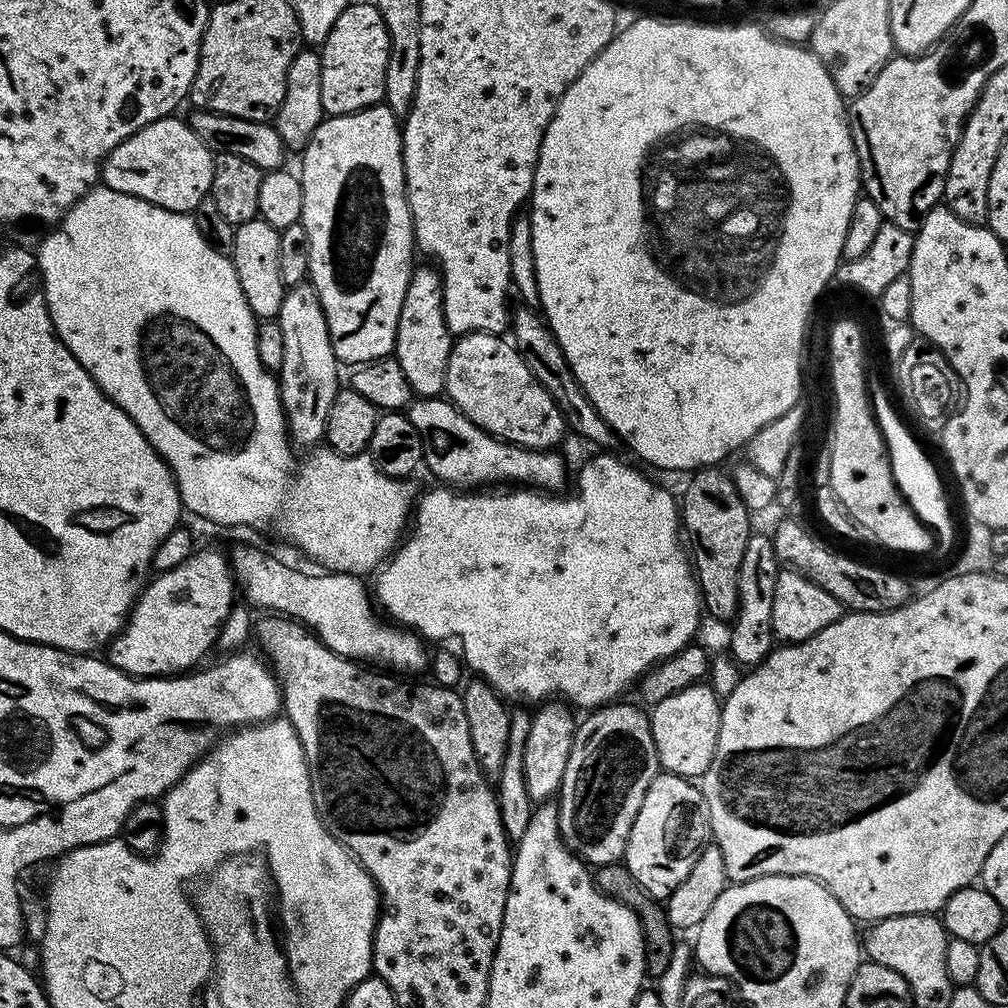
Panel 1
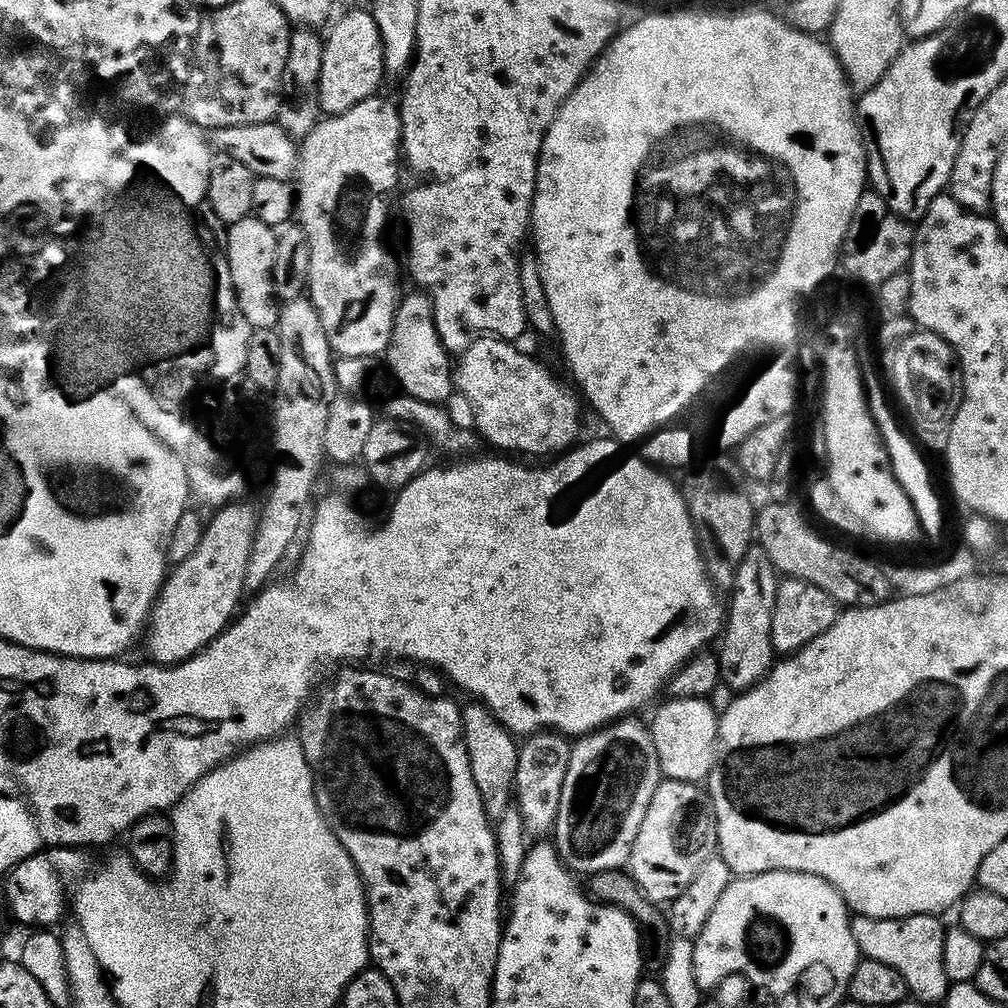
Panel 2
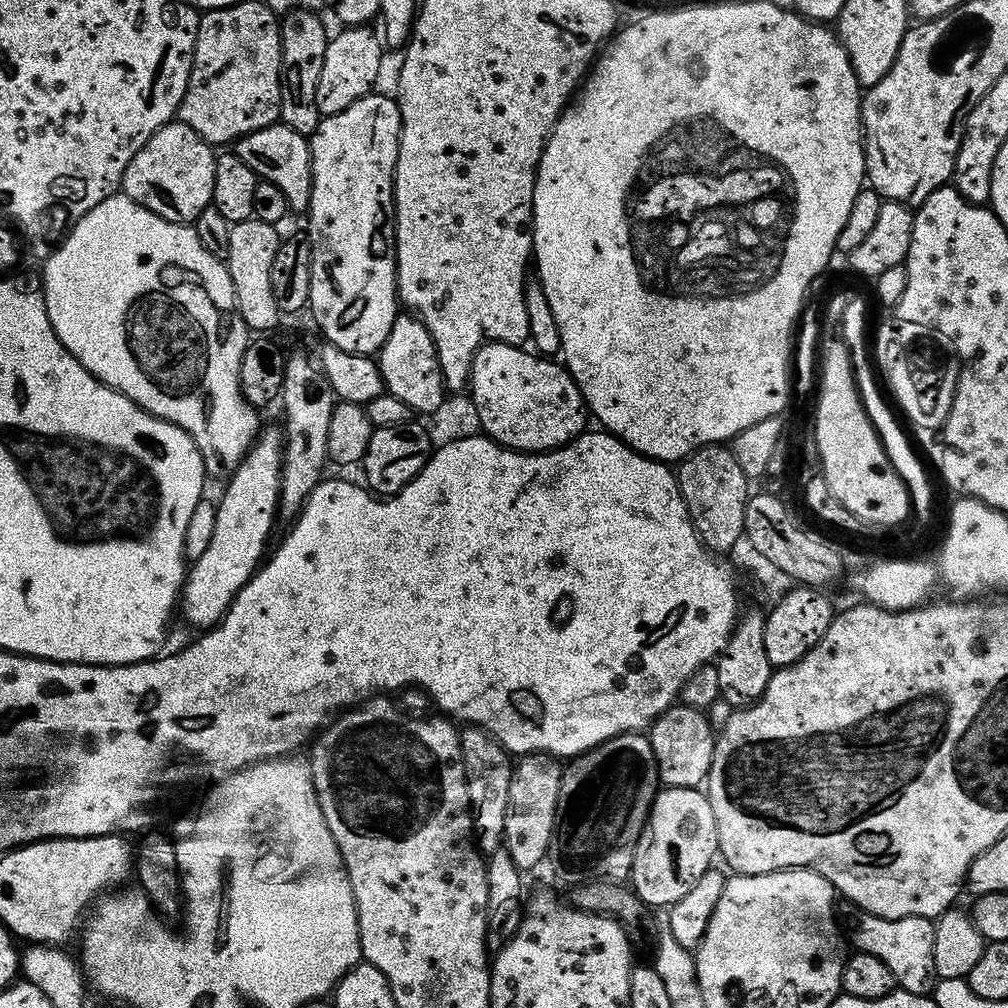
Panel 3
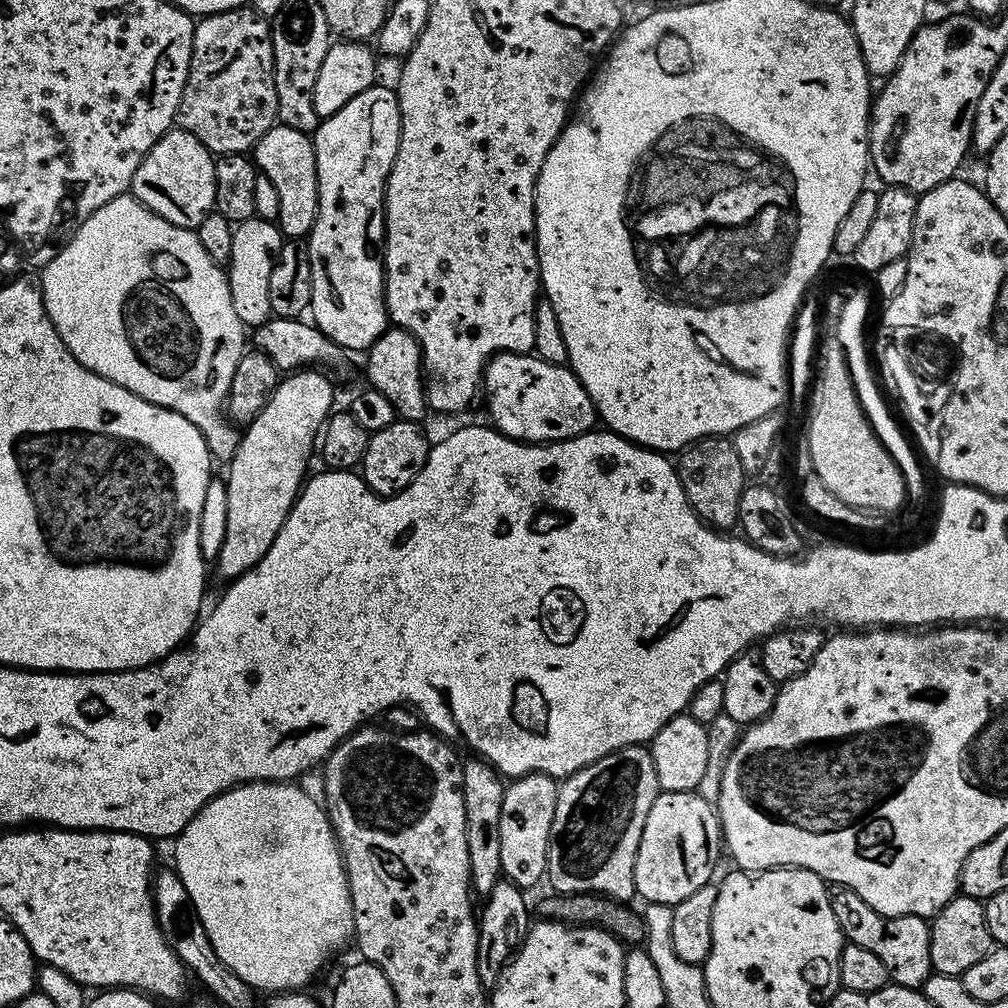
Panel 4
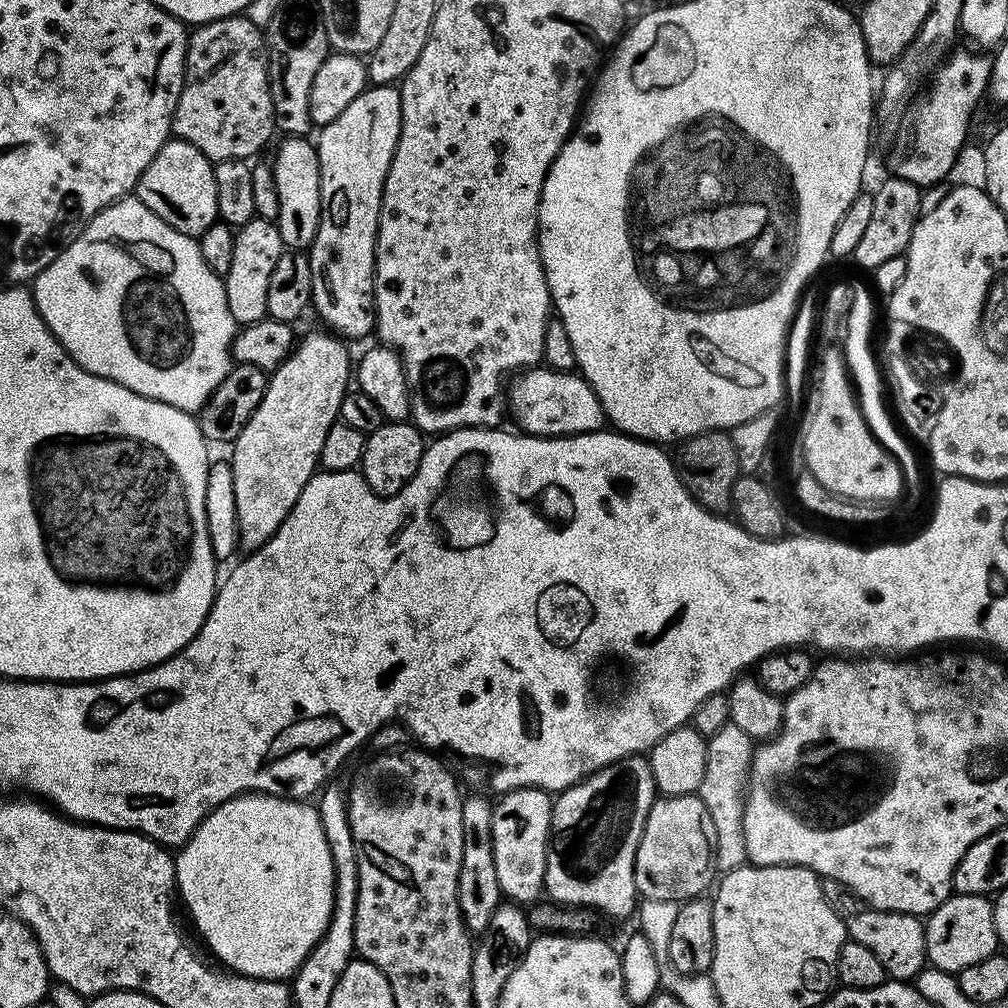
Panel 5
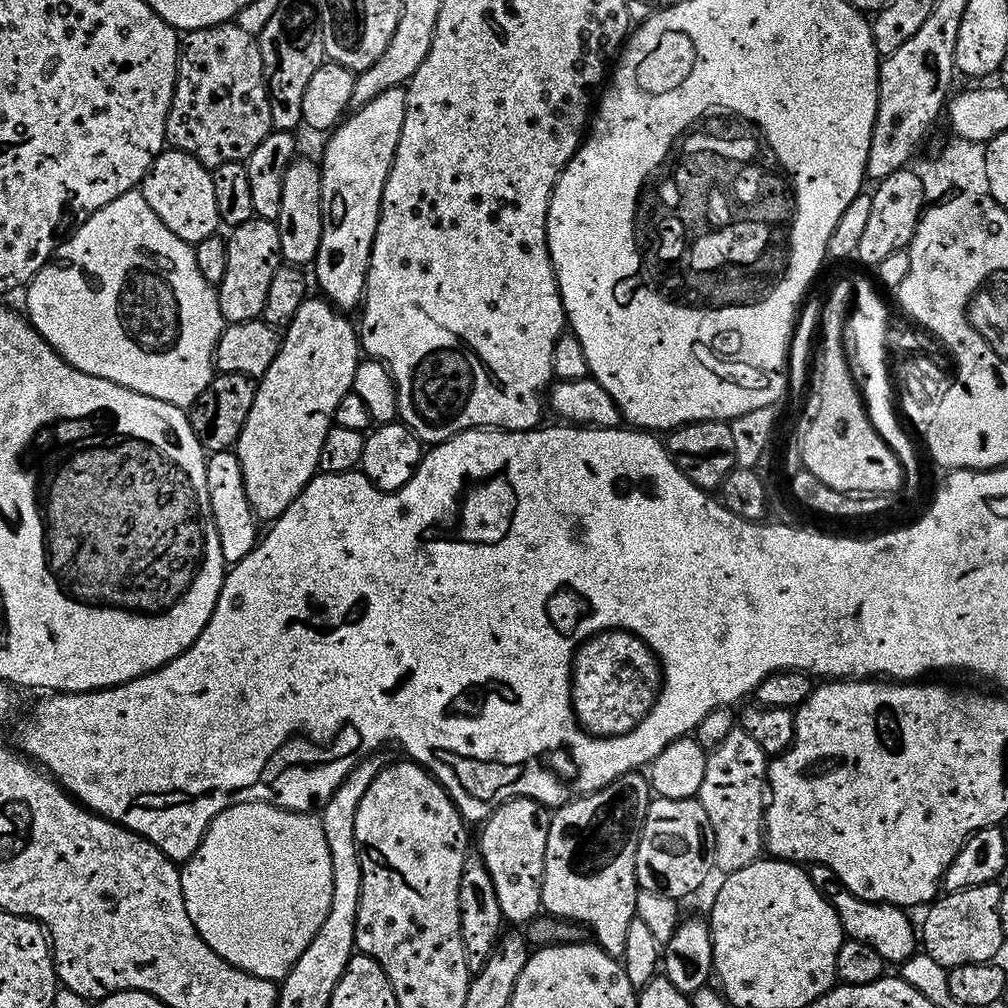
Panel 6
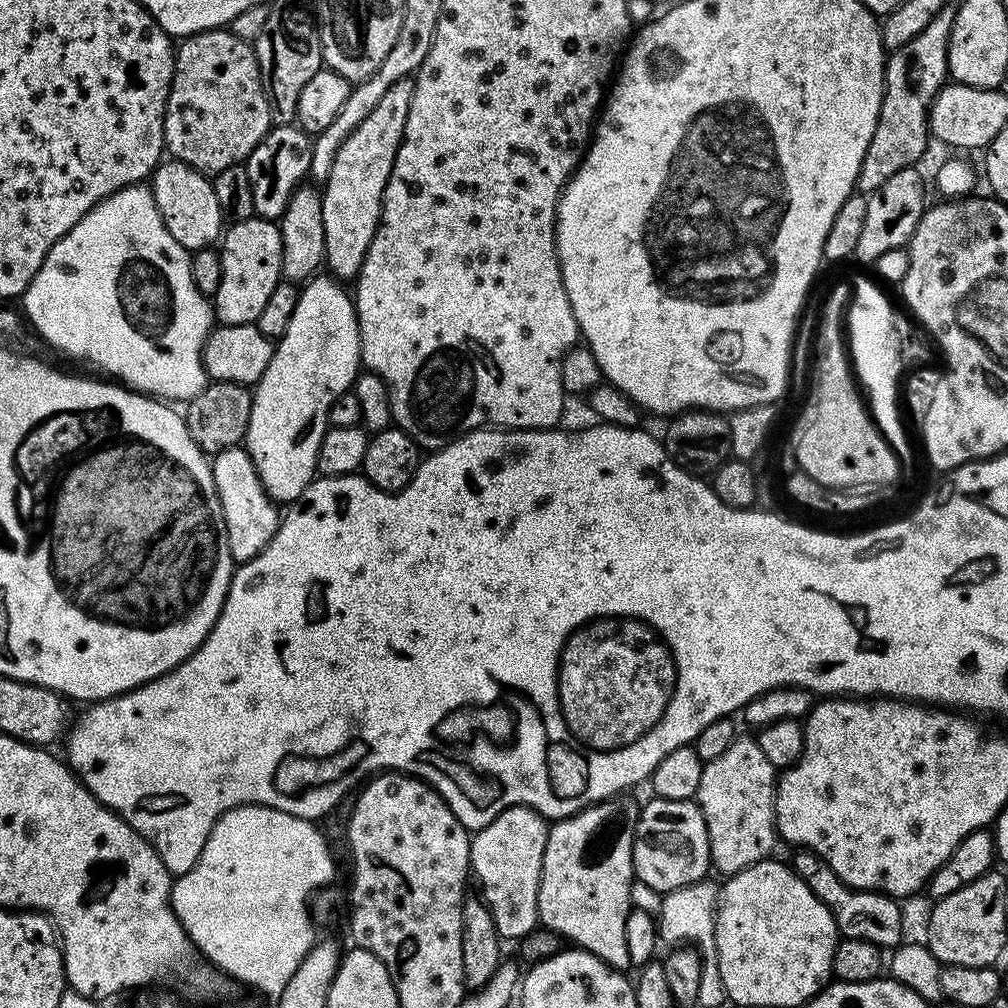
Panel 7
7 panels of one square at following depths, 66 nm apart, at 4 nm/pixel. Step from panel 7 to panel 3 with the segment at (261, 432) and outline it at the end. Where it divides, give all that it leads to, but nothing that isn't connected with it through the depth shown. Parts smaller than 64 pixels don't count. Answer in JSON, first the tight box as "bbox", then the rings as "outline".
{"bbox":[178,427,281,630],"outline":[[[279,427],[266,429],[261,436],[259,433],[255,437],[252,447],[248,449],[240,465],[227,477],[228,485],[224,488],[224,497],[216,504],[214,534],[210,534],[210,546],[206,546],[206,550],[202,550],[202,558],[198,558],[187,569],[184,587],[178,601],[182,612],[184,608],[185,618],[194,627],[200,628],[196,630],[207,630],[223,618],[240,587],[256,573],[256,569],[265,559],[264,547],[268,544],[268,535],[271,534],[275,522],[278,522],[281,449],[281,429]]]}

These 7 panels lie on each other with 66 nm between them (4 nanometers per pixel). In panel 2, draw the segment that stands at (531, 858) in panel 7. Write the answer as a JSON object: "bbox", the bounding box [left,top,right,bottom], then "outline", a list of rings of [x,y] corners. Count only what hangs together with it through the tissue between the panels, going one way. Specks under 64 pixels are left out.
{"bbox":[514,730,572,838],"outline":[[[551,730],[535,733],[519,745],[518,770],[514,785],[514,806],[522,814],[524,831],[529,837],[540,838],[543,832],[553,831],[558,802],[562,798],[562,778],[570,762],[572,744],[569,737]]]}

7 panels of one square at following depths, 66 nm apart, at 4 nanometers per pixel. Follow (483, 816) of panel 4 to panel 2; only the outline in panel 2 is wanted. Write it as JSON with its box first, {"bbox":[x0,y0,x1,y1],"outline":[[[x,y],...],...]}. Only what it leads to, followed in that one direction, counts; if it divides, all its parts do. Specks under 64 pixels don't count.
{"bbox":[462,702,518,818],"outline":[[[468,702],[462,708],[464,723],[464,741],[466,752],[470,758],[470,772],[474,774],[474,786],[478,786],[478,794],[482,794],[482,806],[489,818],[499,818],[502,810],[510,807],[514,798],[516,771],[518,770],[518,740],[509,732],[502,722],[486,705],[479,702]]]}

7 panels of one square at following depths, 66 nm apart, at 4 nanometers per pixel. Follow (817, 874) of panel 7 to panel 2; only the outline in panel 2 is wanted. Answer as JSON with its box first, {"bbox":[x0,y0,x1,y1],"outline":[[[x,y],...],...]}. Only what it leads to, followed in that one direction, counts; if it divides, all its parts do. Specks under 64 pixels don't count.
{"bbox":[850,914,950,1006],"outline":[[[856,914],[851,917],[850,934],[854,934],[854,942],[863,959],[882,962],[890,966],[890,970],[898,970],[898,974],[902,974],[902,982],[906,982],[911,999],[919,1000],[924,1006],[939,1005],[948,997],[950,987],[946,978],[946,965],[942,962],[946,924],[940,920],[943,919],[936,914],[914,914],[898,918],[874,918]]]}

